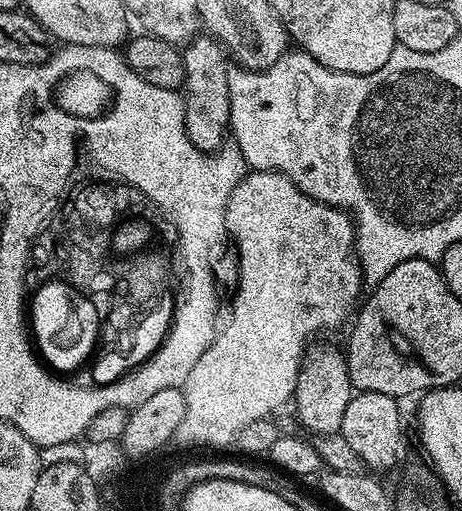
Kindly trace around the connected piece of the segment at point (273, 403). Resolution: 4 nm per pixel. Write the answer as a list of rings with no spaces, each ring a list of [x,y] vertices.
[[[252,171],[245,174],[240,184],[230,193],[224,220],[228,226],[229,236],[234,240],[234,247],[236,243],[236,296],[232,299],[232,312],[229,313],[228,320],[225,323],[223,320],[222,326],[212,336],[212,343],[204,350],[202,357],[194,361],[194,369],[190,369],[190,377],[186,377],[182,388],[186,401],[186,415],[182,417],[182,423],[178,425],[175,436],[177,440],[193,443],[196,447],[224,447],[227,443],[229,446],[235,440],[236,433],[246,429],[246,425],[259,424],[264,421],[260,419],[274,414],[287,399],[289,402],[295,396],[300,365],[313,342],[311,339],[319,331],[336,331],[344,322],[347,324],[361,298],[360,287],[365,286],[364,277],[360,274],[360,262],[356,260],[356,225],[352,222],[351,215],[341,208],[331,207],[312,199],[305,191],[300,190],[300,186],[293,179],[289,179],[281,172]]]

